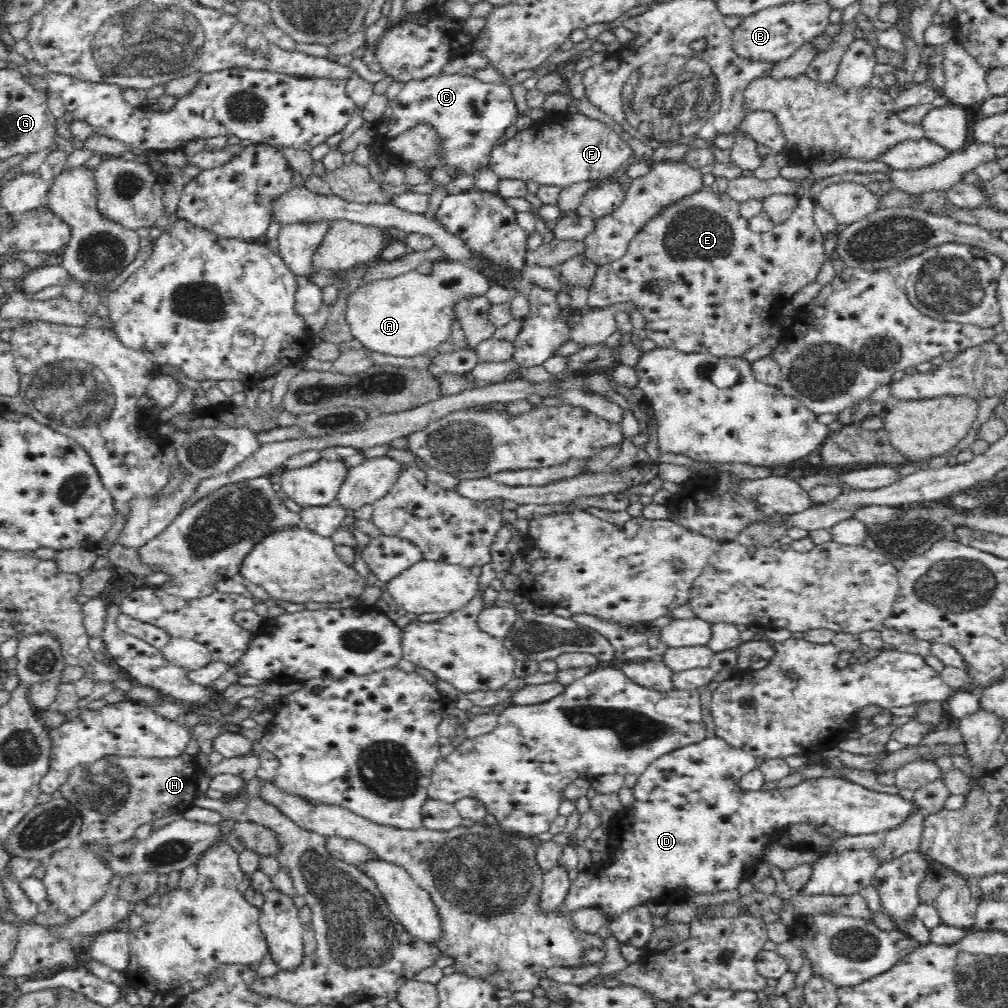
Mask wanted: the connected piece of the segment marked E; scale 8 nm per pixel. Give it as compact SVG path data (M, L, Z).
M703 187L696 194L690 194L689 197L674 202L673 205L662 210L657 217L650 219L650 222L645 224L642 230L630 241L627 253L622 258L597 268L594 284L589 289L587 309L602 309L616 303L633 302L646 320L646 326L643 329L646 331L646 337L651 339L656 347L674 348L684 353L708 353L717 357L744 356L748 350L760 345L770 337L772 327L782 320L782 310L785 305L791 303L792 297L800 288L816 282L823 262L828 260L828 256L824 252L825 235L820 232L814 220L815 200L808 195L799 195L795 204L793 213L784 222L775 224L766 232L755 233L749 229L748 219L740 214L737 200L730 198L727 193L718 195L710 188Z

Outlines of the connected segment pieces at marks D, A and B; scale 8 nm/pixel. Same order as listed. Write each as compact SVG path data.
M716 735L652 760L632 788L634 802L620 813L616 826L609 828L608 836L614 836L609 838L612 844L609 844L608 850L614 854L610 868L598 870L592 878L592 884L586 884L586 876L580 872L579 877L571 880L562 906L558 909L564 915L570 915L582 908L592 907L600 909L611 919L647 900L670 905L689 900L697 894L730 890L737 888L740 880L746 876L746 869L750 870L750 866L762 859L769 846L790 826L813 825L817 828L828 824L847 836L883 833L902 826L904 820L918 808L900 795L874 792L847 778L830 775L803 779L800 784L790 788L742 789L739 786L740 779L755 766L758 766L758 757L746 750L734 748Z
M460 261L436 262L430 274L422 274L414 270L390 278L362 282L346 298L344 320L350 328L352 337L369 352L402 357L424 355L428 350L438 347L440 343L450 338L456 302L470 296L485 296L490 287L490 280L478 268L470 268Z
M806 1L785 2L778 3L777 5L768 8L763 8L757 13L741 18L740 24L733 28L733 49L738 53L738 56L741 56L742 58L752 59L755 61L775 63L784 60L785 58L790 58L790 56L792 56L803 44L806 44L807 42L814 40L814 38L818 38L818 36L822 36L822 34L825 34L824 30L826 30L826 26L830 24L830 20L828 19L828 16L830 16L830 10L832 10L832 6L830 6L828 1L813 3L809 3Z

